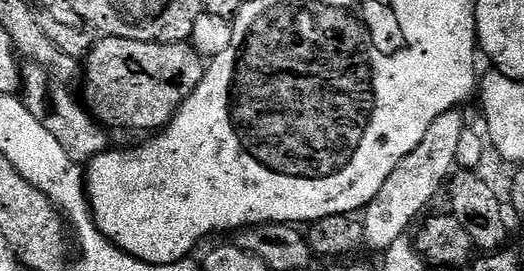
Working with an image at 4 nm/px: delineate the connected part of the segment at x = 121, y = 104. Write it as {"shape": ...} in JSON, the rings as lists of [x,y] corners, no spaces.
{"shape":[[[100,36],[92,44],[91,51],[85,58],[85,68],[81,73],[82,84],[87,84],[86,108],[96,121],[107,127],[120,125],[123,129],[151,129],[147,131],[162,129],[174,119],[176,111],[201,83],[205,72],[205,61],[202,61],[189,46],[187,43],[162,45],[156,41]]]}

